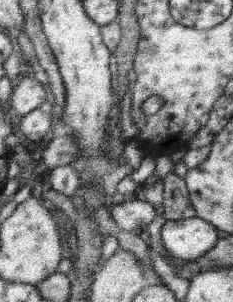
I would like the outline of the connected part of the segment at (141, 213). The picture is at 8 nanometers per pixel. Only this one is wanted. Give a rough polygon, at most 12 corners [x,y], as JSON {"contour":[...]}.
{"contour":[[143,197],[109,209],[121,230],[138,233],[158,216]]}

